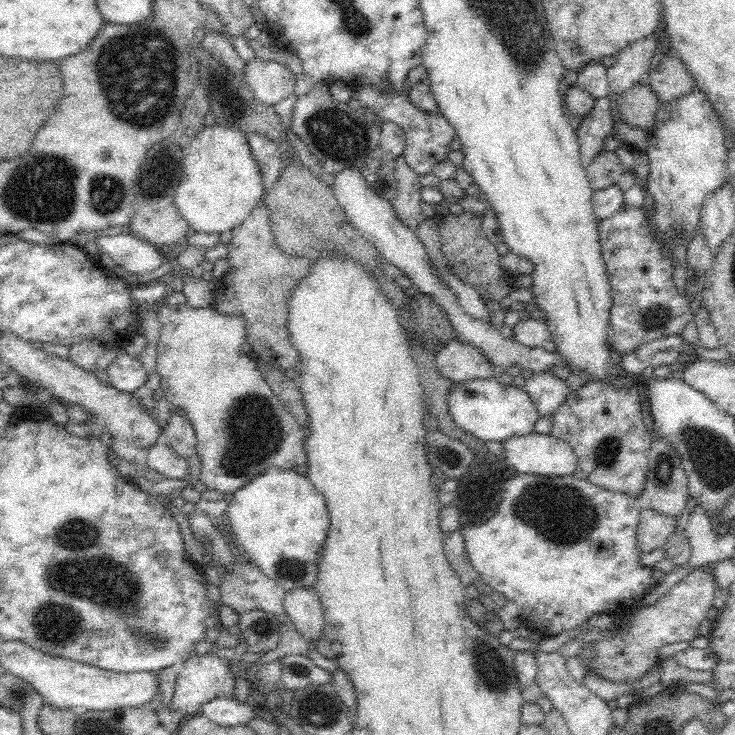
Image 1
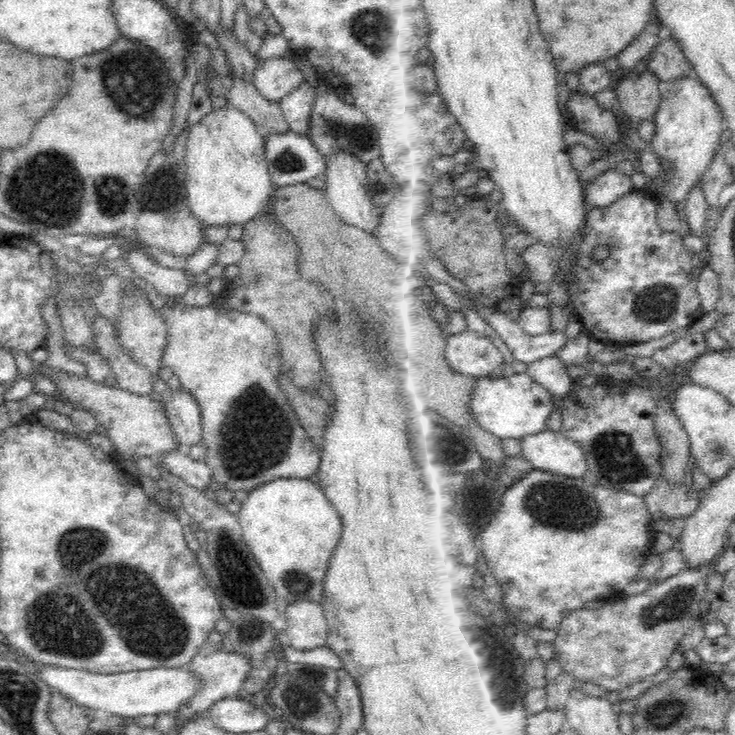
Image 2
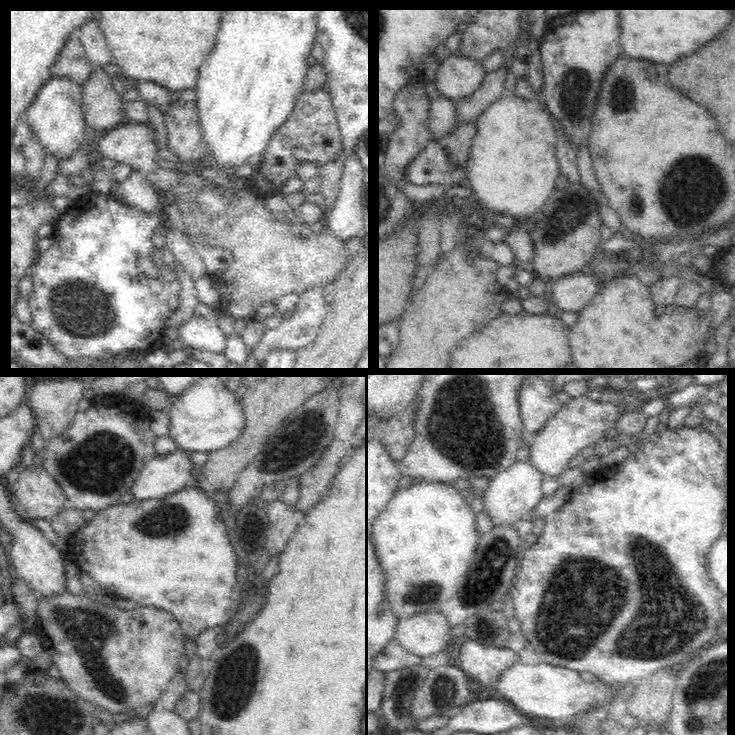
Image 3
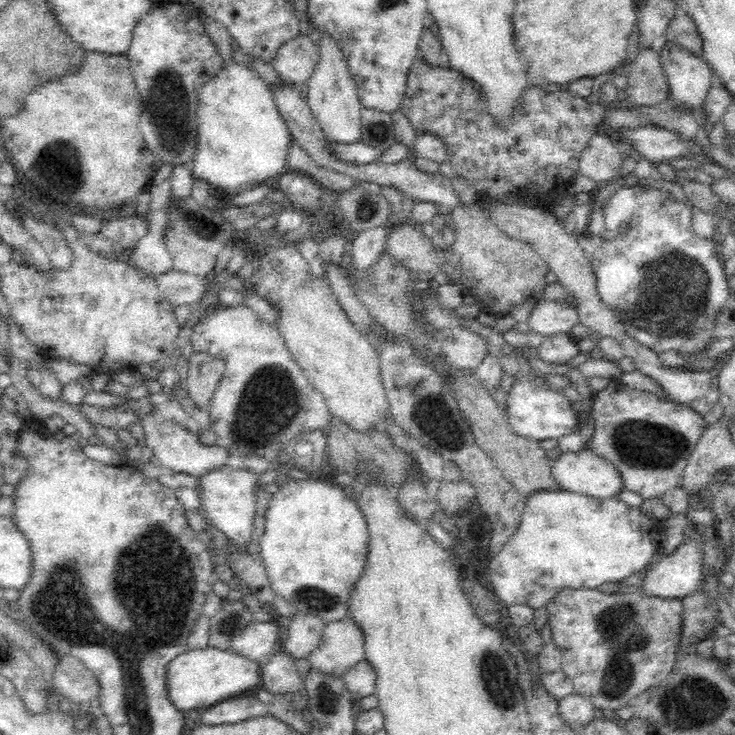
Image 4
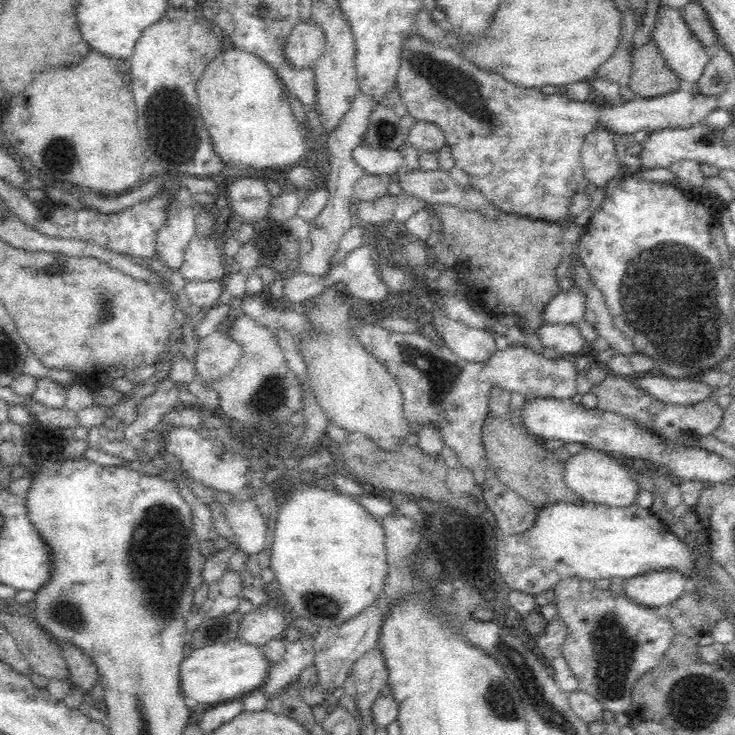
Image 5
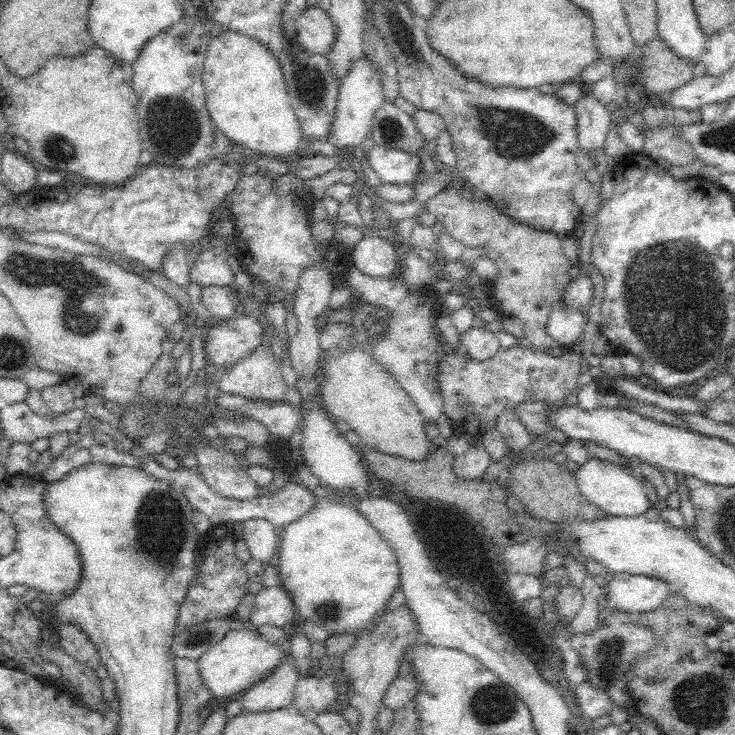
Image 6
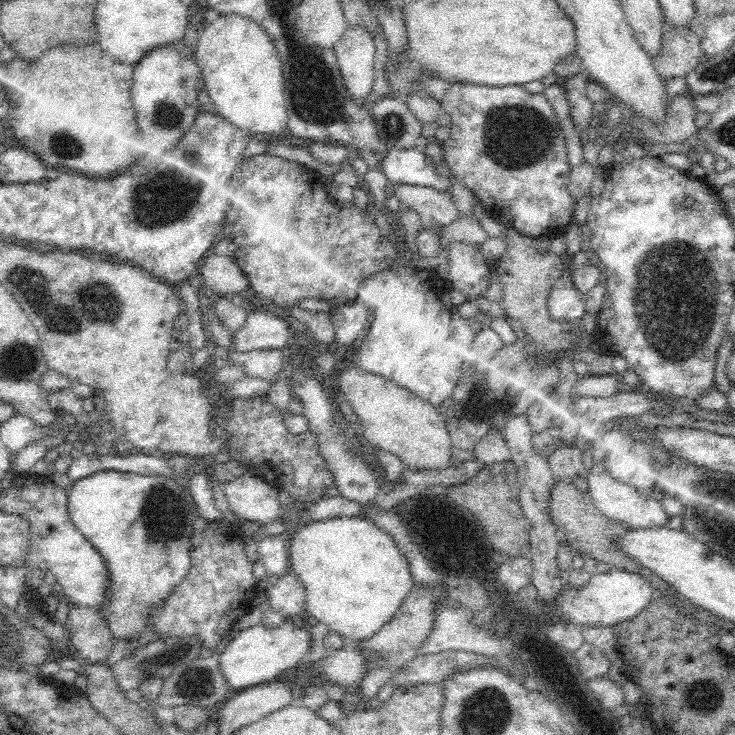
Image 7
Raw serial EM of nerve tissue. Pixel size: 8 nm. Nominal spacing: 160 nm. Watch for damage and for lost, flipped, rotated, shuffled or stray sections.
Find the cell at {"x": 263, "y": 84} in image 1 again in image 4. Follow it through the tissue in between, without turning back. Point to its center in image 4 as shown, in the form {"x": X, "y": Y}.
{"x": 298, "y": 57}

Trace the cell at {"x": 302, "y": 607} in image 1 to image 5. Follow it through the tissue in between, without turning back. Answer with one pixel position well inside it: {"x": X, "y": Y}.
{"x": 298, "y": 656}

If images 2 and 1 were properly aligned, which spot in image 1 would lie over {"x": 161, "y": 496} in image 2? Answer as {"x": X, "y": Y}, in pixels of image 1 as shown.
{"x": 160, "y": 492}

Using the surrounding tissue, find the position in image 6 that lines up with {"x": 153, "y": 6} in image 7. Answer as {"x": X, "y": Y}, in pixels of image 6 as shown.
{"x": 157, "y": 8}

